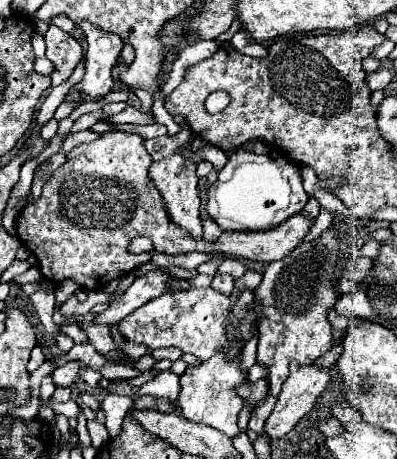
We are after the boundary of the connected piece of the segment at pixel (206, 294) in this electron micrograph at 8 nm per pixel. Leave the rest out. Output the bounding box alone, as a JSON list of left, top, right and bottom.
[117,287,229,361]

